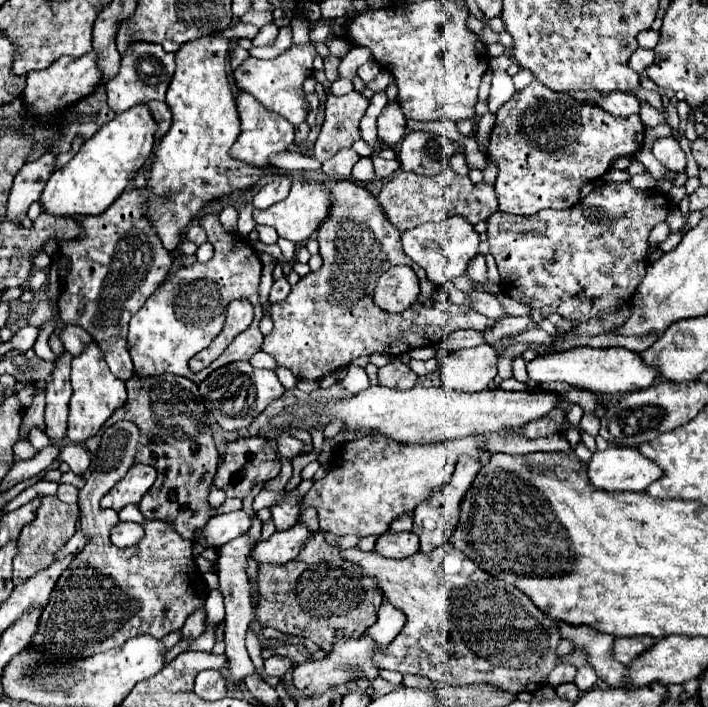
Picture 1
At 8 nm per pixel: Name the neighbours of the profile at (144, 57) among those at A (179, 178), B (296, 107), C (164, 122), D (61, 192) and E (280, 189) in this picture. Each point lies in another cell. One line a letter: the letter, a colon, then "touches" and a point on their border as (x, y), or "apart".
A: touches (171, 76)
B: apart
C: touches (156, 99)
D: touches (131, 107)
E: apart

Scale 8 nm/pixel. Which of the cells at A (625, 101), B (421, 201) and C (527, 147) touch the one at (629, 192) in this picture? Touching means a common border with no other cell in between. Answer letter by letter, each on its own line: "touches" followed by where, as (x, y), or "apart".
A: apart
B: touches (492, 215)
C: touches (539, 210)

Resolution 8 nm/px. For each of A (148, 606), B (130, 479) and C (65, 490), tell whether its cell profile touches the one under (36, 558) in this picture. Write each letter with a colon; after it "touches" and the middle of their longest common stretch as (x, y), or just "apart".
A: touches (78, 510)
B: apart
C: touches (64, 501)

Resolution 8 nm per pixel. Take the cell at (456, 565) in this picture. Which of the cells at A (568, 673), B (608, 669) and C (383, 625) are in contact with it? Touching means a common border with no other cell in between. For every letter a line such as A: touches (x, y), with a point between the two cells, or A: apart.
A: touches (549, 673)
B: touches (559, 629)
C: touches (405, 620)

